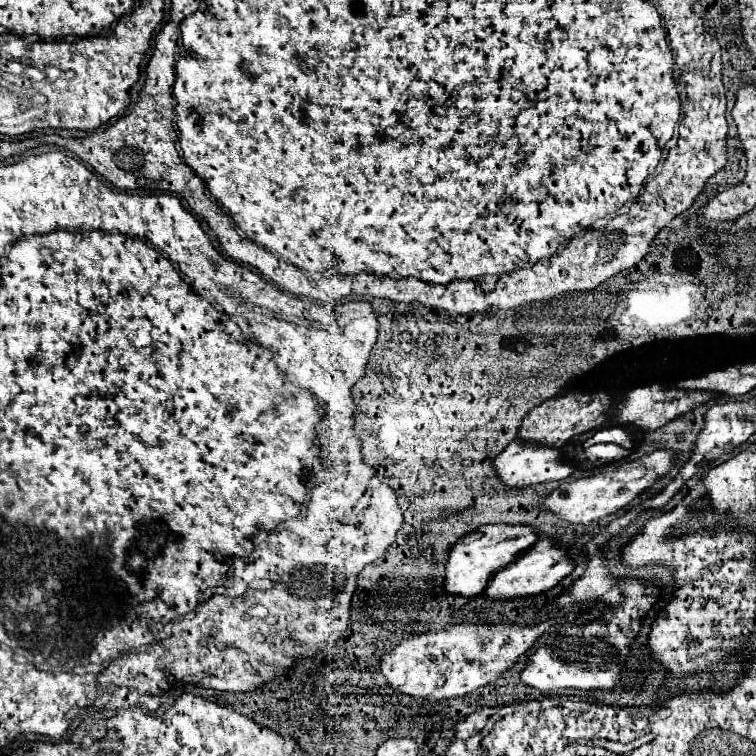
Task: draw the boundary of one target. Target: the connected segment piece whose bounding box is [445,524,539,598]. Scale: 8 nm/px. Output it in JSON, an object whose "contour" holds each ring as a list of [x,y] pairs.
{"contour":[[[491,524],[491,526],[481,526],[479,530],[463,536],[451,550],[451,556],[447,560],[447,580],[445,580],[445,590],[457,596],[479,596],[487,588],[489,580],[509,566],[515,556],[523,554],[529,550],[531,544],[537,544],[539,534],[533,526],[523,526],[523,524]]]}

